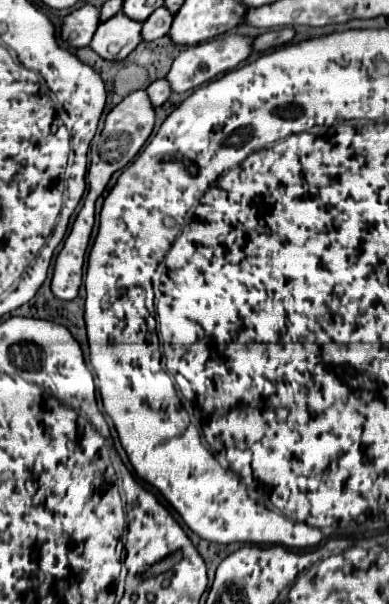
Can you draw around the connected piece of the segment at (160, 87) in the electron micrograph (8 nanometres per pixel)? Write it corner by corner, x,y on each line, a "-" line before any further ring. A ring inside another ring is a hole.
166,79
152,81
144,91
148,93
148,99
152,101
154,107
160,107
168,99
168,95
170,95
170,87
168,87
168,81

